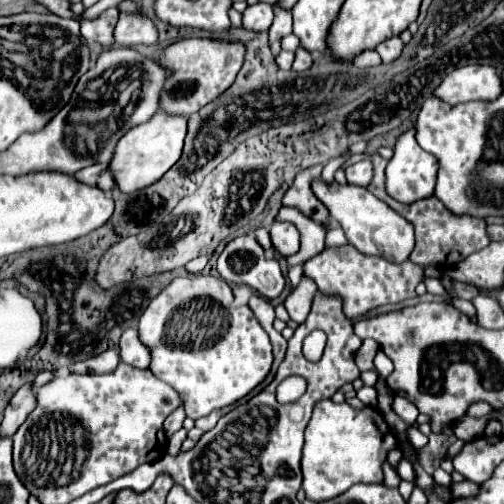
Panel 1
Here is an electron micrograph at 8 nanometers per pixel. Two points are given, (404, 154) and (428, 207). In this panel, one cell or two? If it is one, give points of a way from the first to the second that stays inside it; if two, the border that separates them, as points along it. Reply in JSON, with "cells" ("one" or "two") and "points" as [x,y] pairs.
{"cells":"two","points":[[388,161],[385,170],[386,189],[395,200],[405,204],[412,204],[417,200],[434,195]]}

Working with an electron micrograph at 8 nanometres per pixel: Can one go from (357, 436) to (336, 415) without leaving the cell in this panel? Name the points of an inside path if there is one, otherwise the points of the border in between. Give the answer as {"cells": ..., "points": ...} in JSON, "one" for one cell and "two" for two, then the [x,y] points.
{"cells":"one","points":[[354,432]]}

